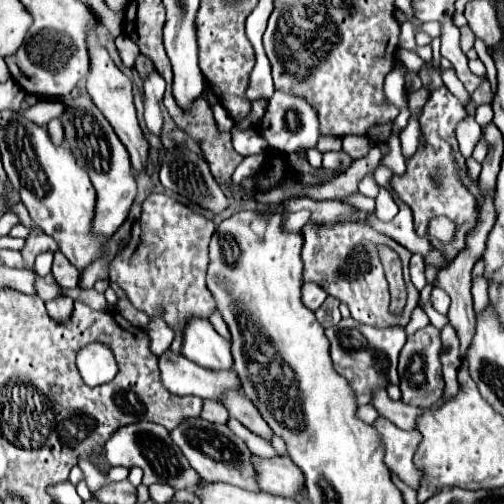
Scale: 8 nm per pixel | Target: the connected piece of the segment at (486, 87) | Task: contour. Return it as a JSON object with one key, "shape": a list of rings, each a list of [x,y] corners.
{"shape":[[[484,81],[484,85],[480,85],[480,87],[474,91],[472,101],[474,101],[476,105],[482,105],[482,103],[490,103],[490,101],[492,101],[492,91],[490,91],[490,83],[488,83],[488,81]]]}

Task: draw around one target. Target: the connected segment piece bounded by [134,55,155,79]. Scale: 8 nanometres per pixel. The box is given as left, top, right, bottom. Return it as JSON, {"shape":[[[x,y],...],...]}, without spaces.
{"shape":[[[140,55],[140,57],[136,59],[136,65],[134,65],[134,69],[136,69],[136,71],[140,73],[140,77],[144,79],[144,77],[146,77],[148,73],[151,73],[155,70],[153,66],[154,65],[152,61],[148,59],[148,57],[146,57],[145,55]]]}

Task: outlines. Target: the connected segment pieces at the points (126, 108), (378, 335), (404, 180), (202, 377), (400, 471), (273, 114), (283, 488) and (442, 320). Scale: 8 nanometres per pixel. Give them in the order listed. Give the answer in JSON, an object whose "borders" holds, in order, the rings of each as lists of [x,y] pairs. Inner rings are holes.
{"borders":[[[[92,29],[92,33],[88,33],[88,51],[90,51],[90,73],[88,73],[88,79],[86,79],[88,95],[92,97],[96,107],[102,109],[104,117],[110,121],[116,135],[120,137],[120,141],[128,149],[132,167],[136,171],[142,171],[148,163],[148,149],[150,147],[148,147],[148,141],[144,137],[142,129],[140,129],[140,123],[136,119],[136,109],[134,109],[134,103],[132,103],[132,81],[114,65],[108,51],[102,45],[98,45],[96,29]]],[[[348,317],[334,327],[328,327],[326,337],[330,341],[330,355],[334,361],[334,369],[350,381],[360,405],[368,405],[372,401],[374,389],[380,389],[380,387],[386,389],[390,385],[398,385],[396,365],[398,365],[400,349],[406,343],[404,327],[396,325],[388,329],[372,329]]],[[[440,87],[436,91],[432,91],[428,103],[424,105],[424,111],[420,115],[420,127],[422,133],[426,137],[426,147],[416,151],[414,157],[406,163],[406,175],[404,177],[394,177],[392,179],[392,187],[398,193],[398,197],[412,209],[414,213],[414,229],[416,235],[422,237],[422,233],[426,233],[428,221],[436,215],[444,215],[448,219],[452,219],[458,225],[456,231],[456,239],[450,247],[446,249],[446,261],[452,263],[456,259],[456,255],[464,249],[466,245],[466,235],[470,233],[470,229],[476,225],[478,221],[478,207],[480,207],[480,199],[478,195],[470,189],[470,183],[466,183],[460,177],[460,167],[458,161],[454,157],[454,151],[458,151],[458,143],[454,137],[454,129],[458,125],[458,121],[462,121],[466,115],[462,103],[446,89]],[[434,175],[440,175],[442,185],[434,185]]],[[[172,351],[160,357],[160,381],[170,393],[196,395],[210,401],[222,401],[228,389],[240,389],[242,385],[234,369],[216,373]]],[[[380,417],[374,427],[382,435],[382,443],[386,447],[386,465],[392,473],[396,473],[408,487],[416,489],[422,481],[422,471],[414,465],[414,453],[422,441],[420,431],[402,431],[396,425],[392,425],[388,419]]],[[[276,91],[268,103],[268,109],[264,113],[264,117],[260,119],[260,123],[254,127],[256,133],[260,137],[264,137],[268,141],[270,147],[284,151],[284,153],[292,153],[296,149],[310,149],[316,147],[318,139],[320,139],[320,131],[318,131],[318,117],[316,111],[310,109],[310,105],[300,99],[300,97],[292,97],[288,93],[280,93]]],[[[254,457],[252,461],[256,465],[258,483],[262,491],[280,497],[296,497],[304,491],[304,475],[300,467],[292,463],[290,457]]],[[[427,284],[425,287],[425,313],[431,320],[431,324],[441,330],[448,322],[448,318],[446,315],[442,315],[438,313],[430,303],[430,293],[433,289],[432,285]]]]}

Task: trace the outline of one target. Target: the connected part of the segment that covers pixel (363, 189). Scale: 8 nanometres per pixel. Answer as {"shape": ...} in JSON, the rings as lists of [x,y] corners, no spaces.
{"shape":[[[372,173],[366,175],[366,177],[360,181],[360,193],[368,195],[368,197],[376,197],[376,195],[378,195],[378,185],[376,185]]]}

